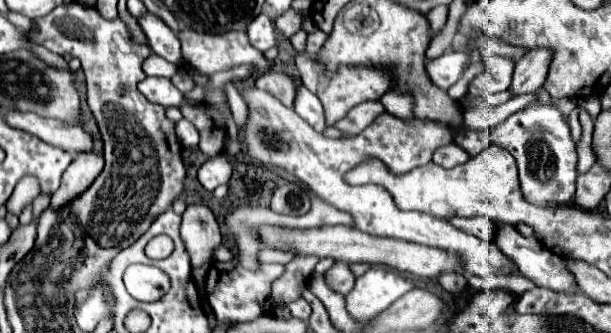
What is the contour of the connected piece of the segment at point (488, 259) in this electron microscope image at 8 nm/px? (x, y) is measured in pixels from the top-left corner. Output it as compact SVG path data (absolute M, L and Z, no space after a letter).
M246 82L240 88L240 94L248 106L248 118L244 126L240 126L240 140L244 152L252 160L264 166L284 170L286 174L304 182L324 202L356 216L358 230L372 236L390 236L390 238L400 238L400 240L456 252L462 256L466 274L488 278L488 276L514 272L514 264L496 248L494 242L484 242L472 234L466 234L454 228L448 220L432 218L430 214L422 214L422 212L404 212L394 204L392 196L382 186L372 186L372 188L352 186L344 180L344 174L348 170L372 158L384 162L384 166L394 176L402 176L420 164L428 164L432 160L436 146L448 144L458 134L458 130L428 120L404 122L386 112L380 114L380 118L376 118L374 124L370 124L364 132L336 140L336 138L326 138L324 134L316 134L316 130L312 130L312 126L294 112L294 108L284 106L270 92L256 88L252 82Z

